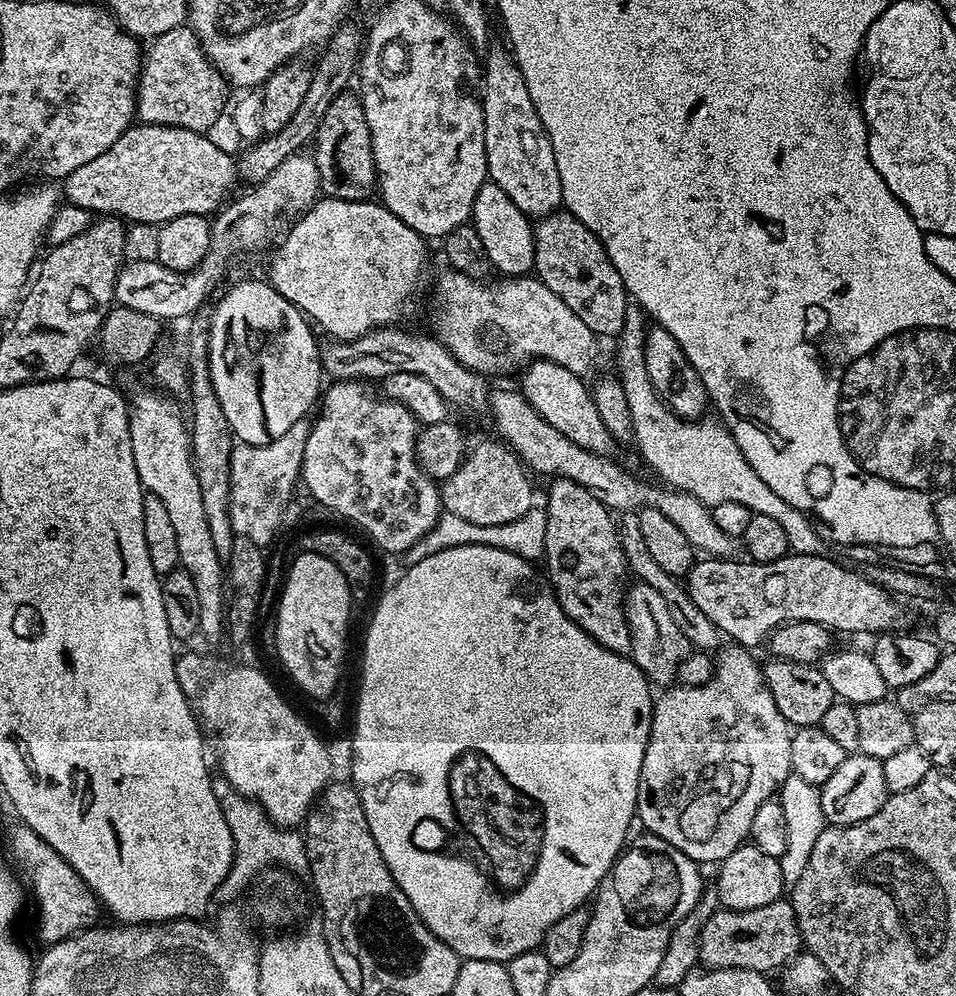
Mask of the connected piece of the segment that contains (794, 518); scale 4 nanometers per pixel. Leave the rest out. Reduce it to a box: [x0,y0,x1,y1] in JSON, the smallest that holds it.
[616,307,825,555]

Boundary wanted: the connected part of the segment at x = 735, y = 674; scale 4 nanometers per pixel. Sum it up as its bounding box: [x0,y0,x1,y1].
[636,642,793,866]

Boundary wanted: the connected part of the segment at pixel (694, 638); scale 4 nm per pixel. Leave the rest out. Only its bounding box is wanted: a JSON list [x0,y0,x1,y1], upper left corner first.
[618,511,722,649]

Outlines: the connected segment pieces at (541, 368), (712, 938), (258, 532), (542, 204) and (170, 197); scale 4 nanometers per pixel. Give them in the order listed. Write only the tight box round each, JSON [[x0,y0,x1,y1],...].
[[519,360,612,457],[700,898,802,973],[230,419,309,546],[482,43,561,218],[62,122,238,226]]

